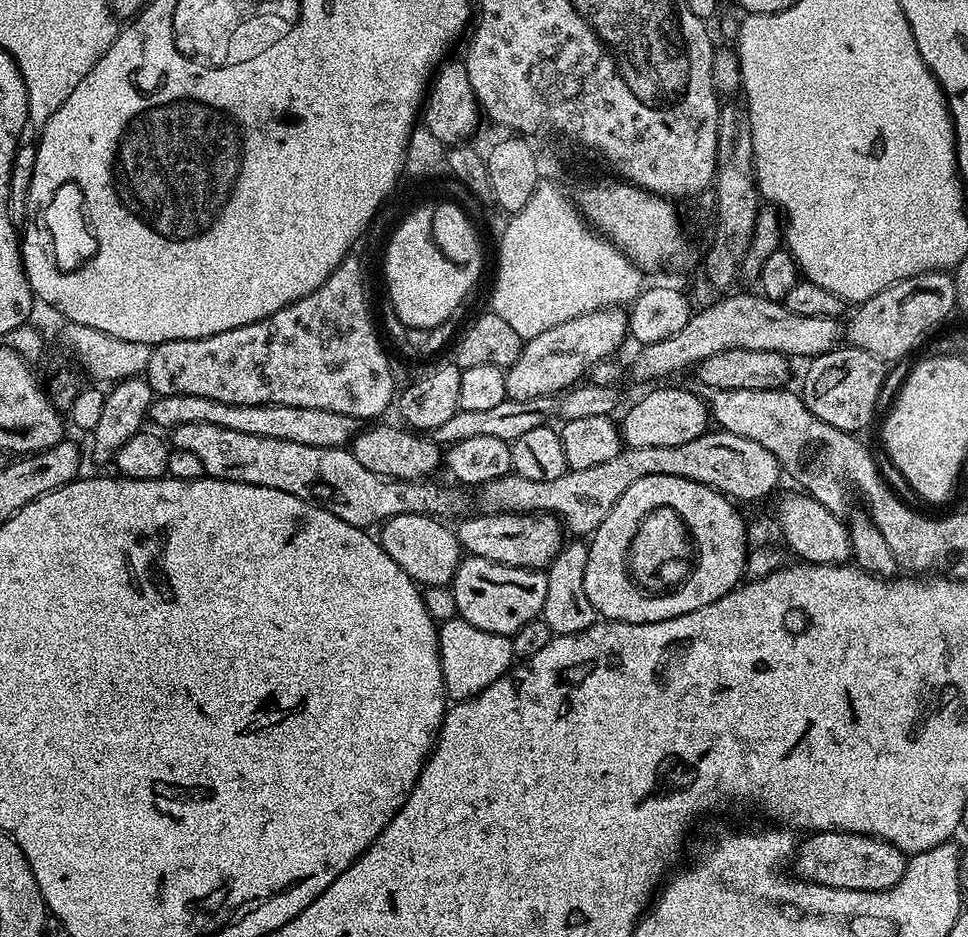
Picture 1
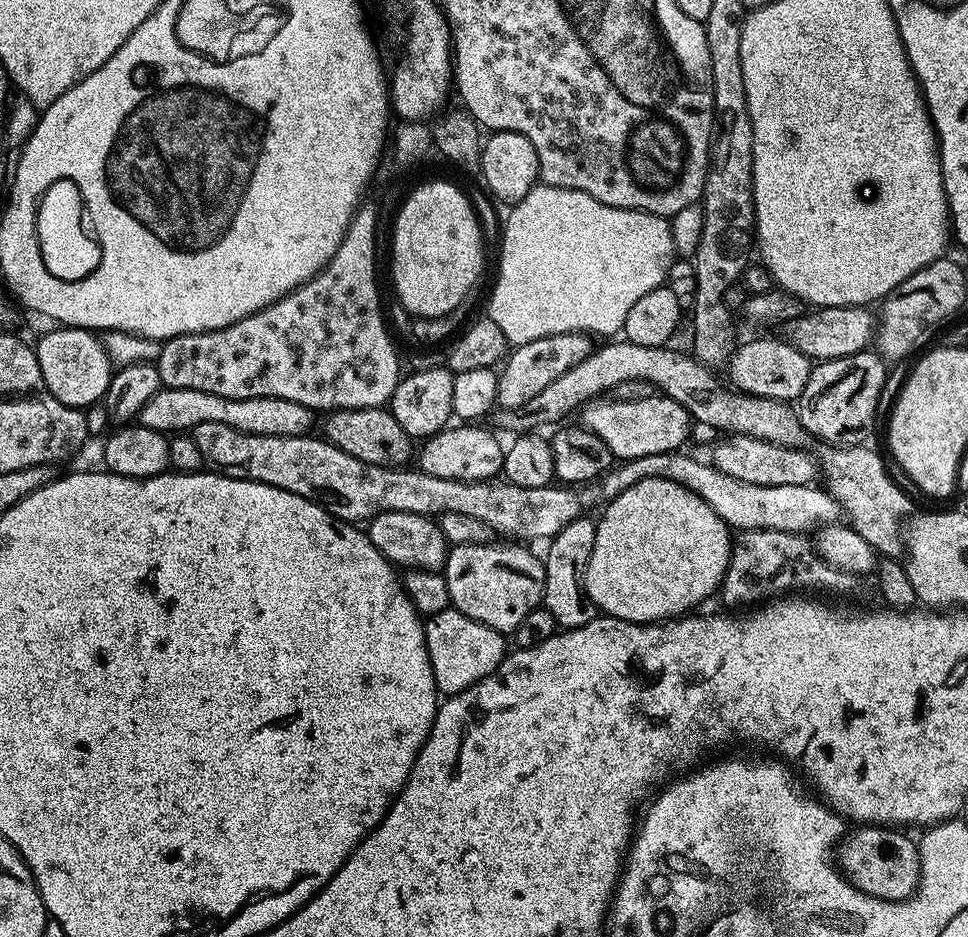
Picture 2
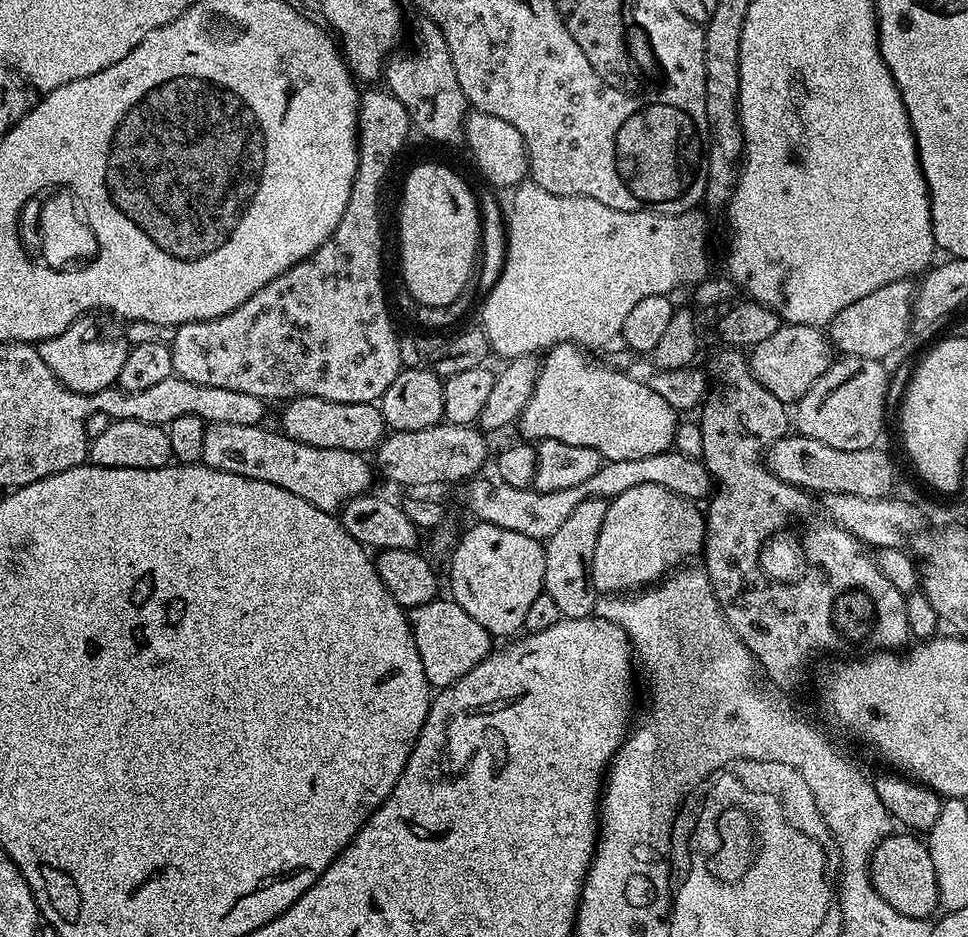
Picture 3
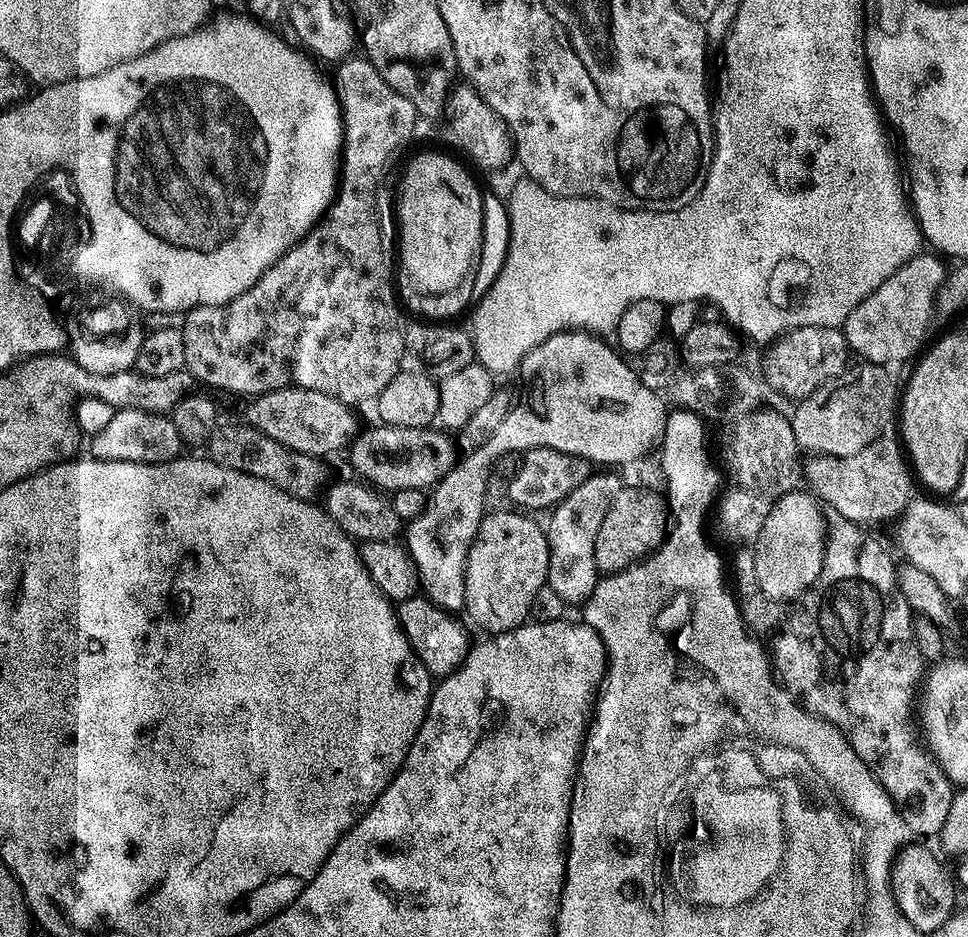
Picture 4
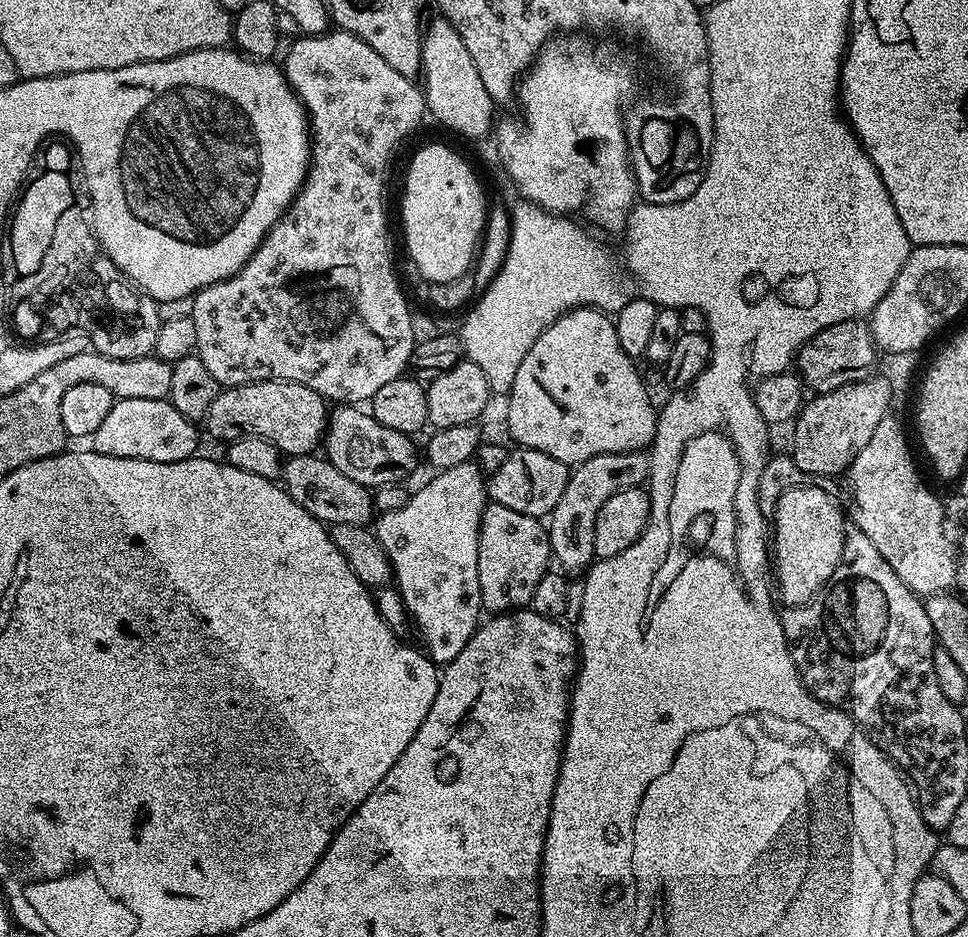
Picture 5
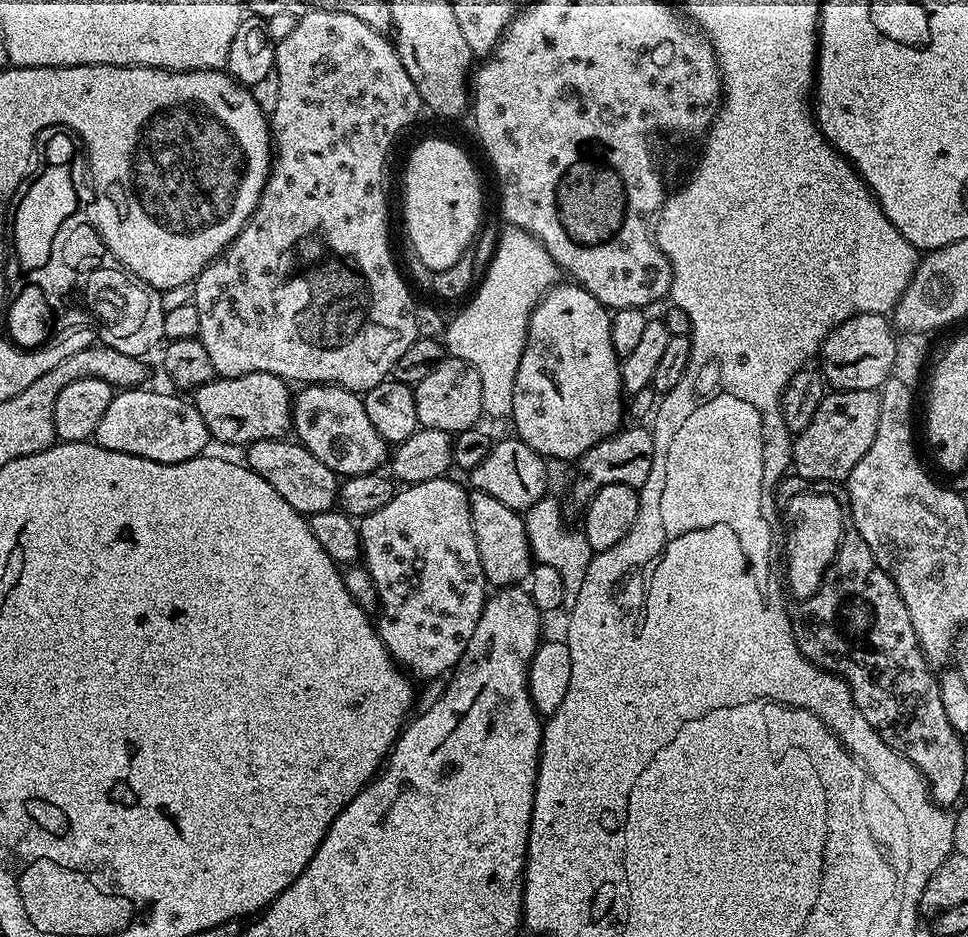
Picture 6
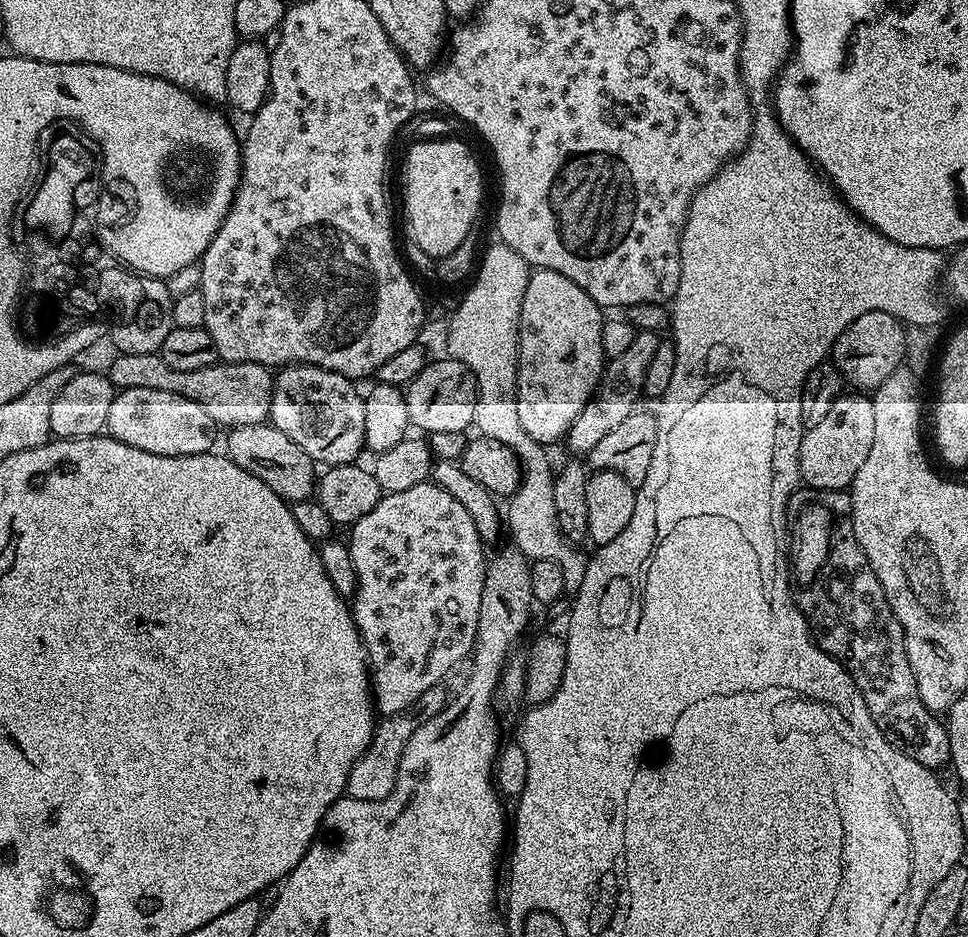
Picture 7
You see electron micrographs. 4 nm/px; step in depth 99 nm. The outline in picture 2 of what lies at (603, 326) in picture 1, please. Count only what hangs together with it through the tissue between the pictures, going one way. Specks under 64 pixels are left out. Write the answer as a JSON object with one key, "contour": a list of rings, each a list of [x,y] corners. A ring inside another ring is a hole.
{"contour":[[[563,332],[513,347],[498,372],[497,405],[504,410],[526,406],[526,402],[530,402],[530,398],[538,398],[538,394],[542,394],[554,378],[562,378],[566,370],[578,366],[578,362],[582,362],[593,347],[593,341],[583,332]]]}

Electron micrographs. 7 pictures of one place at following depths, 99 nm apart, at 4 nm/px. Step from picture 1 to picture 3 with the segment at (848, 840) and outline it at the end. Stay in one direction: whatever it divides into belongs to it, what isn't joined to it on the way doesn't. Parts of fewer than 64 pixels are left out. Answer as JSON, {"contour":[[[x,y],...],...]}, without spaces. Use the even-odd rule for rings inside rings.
{"contour":[[[900,830],[897,836],[885,835],[872,851],[868,873],[872,876],[874,890],[878,890],[878,894],[890,906],[894,906],[899,914],[927,921],[931,912],[941,907],[938,877],[934,870],[931,850],[919,835],[909,834],[904,830]]]}

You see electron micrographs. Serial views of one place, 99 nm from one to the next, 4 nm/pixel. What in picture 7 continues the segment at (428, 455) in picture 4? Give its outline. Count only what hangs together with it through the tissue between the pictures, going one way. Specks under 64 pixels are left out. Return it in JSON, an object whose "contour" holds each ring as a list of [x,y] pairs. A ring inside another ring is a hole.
{"contour":[[[290,364],[275,373],[272,401],[268,411],[270,422],[282,430],[317,465],[351,464],[359,452],[365,451],[366,414],[364,398],[348,377],[331,372],[317,364]]]}

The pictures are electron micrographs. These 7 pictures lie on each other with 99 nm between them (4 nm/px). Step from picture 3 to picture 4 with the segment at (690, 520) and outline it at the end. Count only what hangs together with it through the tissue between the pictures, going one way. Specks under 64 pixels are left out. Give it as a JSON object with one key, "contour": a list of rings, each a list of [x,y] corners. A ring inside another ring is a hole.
{"contour":[[[625,486],[614,498],[606,518],[598,530],[598,542],[594,542],[596,567],[601,573],[621,572],[641,558],[649,555],[666,535],[666,500],[656,492],[644,488]],[[665,516],[665,524],[664,524]]]}

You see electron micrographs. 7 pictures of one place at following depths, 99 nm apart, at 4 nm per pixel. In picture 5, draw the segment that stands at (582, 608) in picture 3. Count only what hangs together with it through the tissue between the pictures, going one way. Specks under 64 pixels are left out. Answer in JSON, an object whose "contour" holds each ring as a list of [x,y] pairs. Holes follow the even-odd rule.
{"contour":[[[643,451],[607,452],[594,458],[586,458],[586,462],[575,465],[568,473],[566,491],[558,498],[558,506],[547,517],[548,545],[552,548],[552,560],[565,573],[583,573],[593,563],[594,526],[598,522],[598,510],[606,506],[606,501],[614,498],[627,488],[641,487],[649,479],[650,460]]]}

